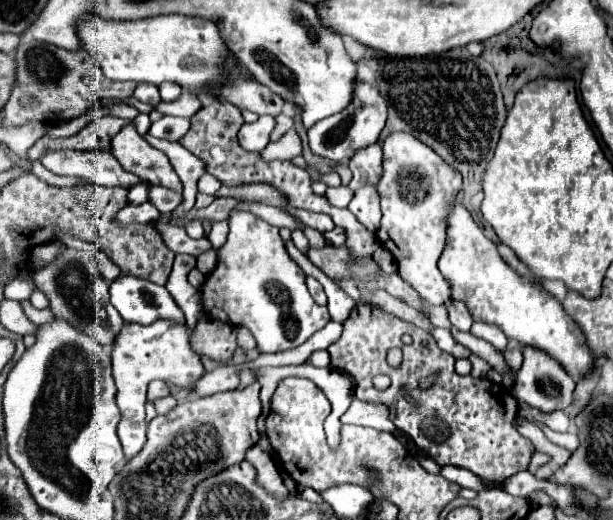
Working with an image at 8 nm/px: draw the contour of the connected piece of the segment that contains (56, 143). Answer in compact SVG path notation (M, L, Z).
M100 116L92 120L84 130L70 138L40 138L28 152L28 160L42 158L48 150L96 150L96 152L110 152L110 140L128 126L130 120L116 118L116 116Z

